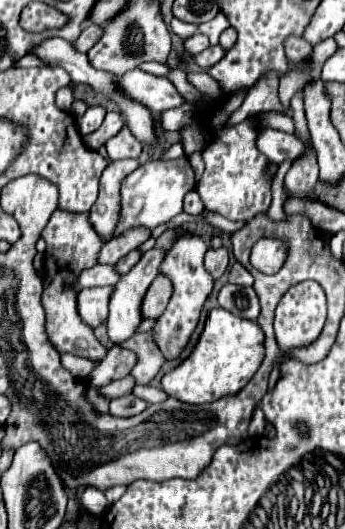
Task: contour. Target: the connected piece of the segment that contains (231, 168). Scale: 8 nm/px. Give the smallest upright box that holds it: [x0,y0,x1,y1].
[196,119,271,221]

